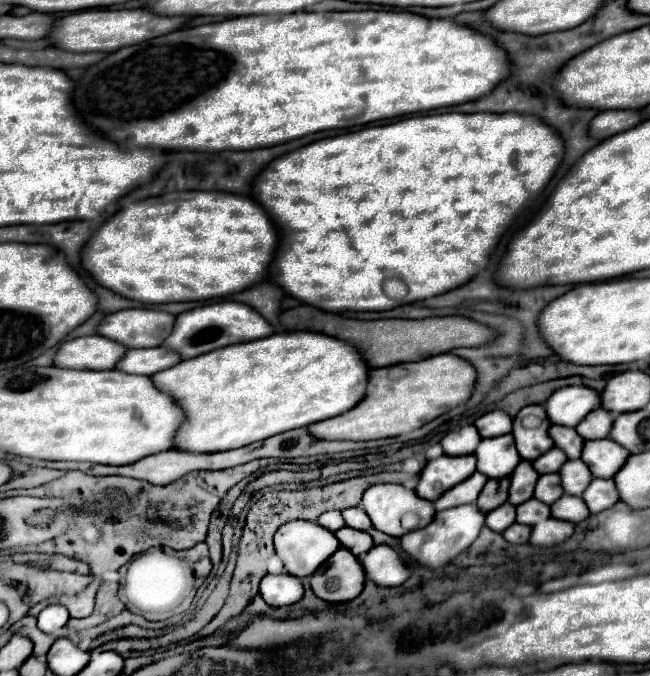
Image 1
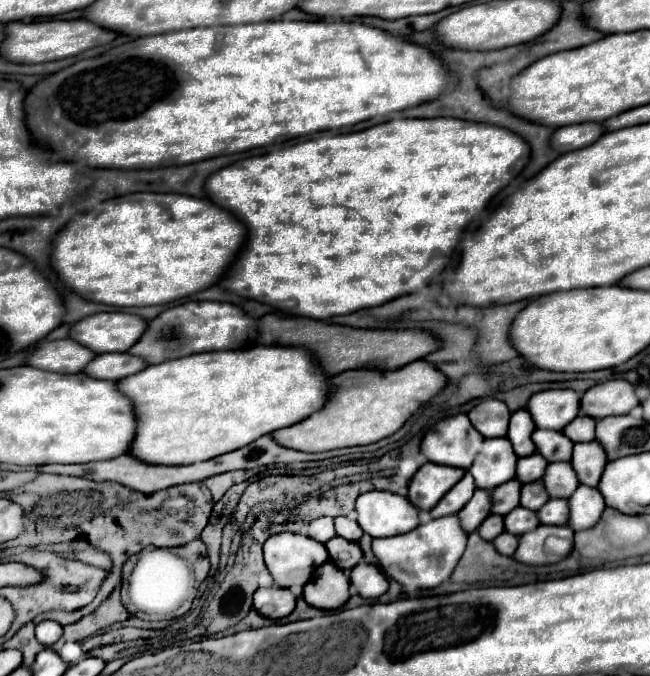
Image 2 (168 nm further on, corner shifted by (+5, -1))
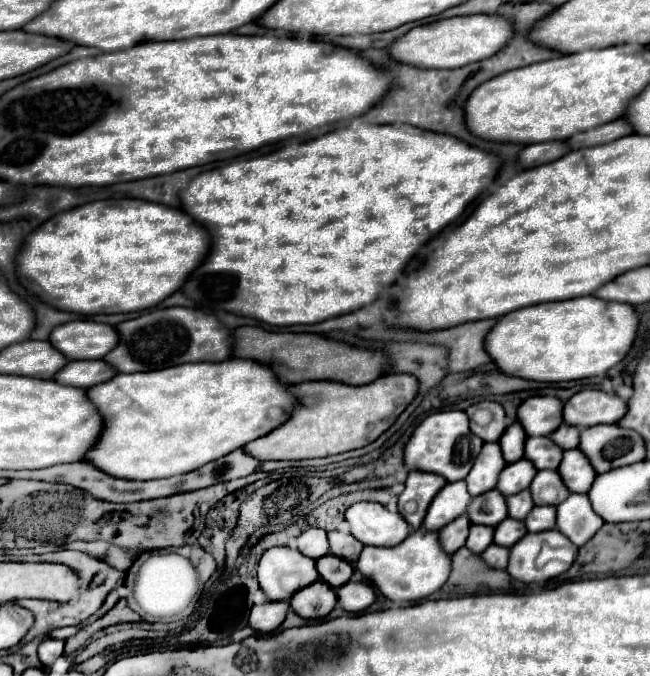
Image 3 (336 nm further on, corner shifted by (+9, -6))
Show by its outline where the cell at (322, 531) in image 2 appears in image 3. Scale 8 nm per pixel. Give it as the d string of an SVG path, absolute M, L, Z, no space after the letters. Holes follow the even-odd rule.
M310 528L306 532L302 532L298 536L298 550L308 556L308 558L314 558L318 560L320 556L326 556L330 550L328 550L328 538L326 538L326 532L320 530L320 528Z

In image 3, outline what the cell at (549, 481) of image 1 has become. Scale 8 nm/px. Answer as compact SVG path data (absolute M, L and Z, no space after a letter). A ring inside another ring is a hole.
M524 490L520 494L508 496L506 498L506 504L508 504L508 516L514 518L514 520L524 520L528 516L528 512L534 508L530 490Z

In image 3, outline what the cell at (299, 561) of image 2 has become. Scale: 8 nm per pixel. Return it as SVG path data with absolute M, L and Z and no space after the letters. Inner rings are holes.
M270 548L258 562L260 588L270 602L290 600L292 594L318 580L314 560L292 548Z

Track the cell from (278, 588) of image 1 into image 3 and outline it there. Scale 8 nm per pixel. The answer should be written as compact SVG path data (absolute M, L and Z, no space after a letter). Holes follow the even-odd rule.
M266 602L254 606L250 612L250 626L260 634L270 634L284 622L286 610L288 610L286 602Z

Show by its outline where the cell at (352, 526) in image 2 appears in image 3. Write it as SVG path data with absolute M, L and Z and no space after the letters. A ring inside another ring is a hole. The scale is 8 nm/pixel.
M328 532L328 542L330 542L330 554L336 554L338 558L344 558L350 564L358 560L364 548L352 534L342 534L342 532Z

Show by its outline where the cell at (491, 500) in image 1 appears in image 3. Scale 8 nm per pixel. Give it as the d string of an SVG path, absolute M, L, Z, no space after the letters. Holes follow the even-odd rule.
M460 516L456 518L454 522L450 522L448 526L444 526L440 532L438 532L438 538L440 538L440 546L446 554L454 554L458 548L464 546L466 542L466 536L468 536L468 528L470 528L470 522L468 522L468 516Z

